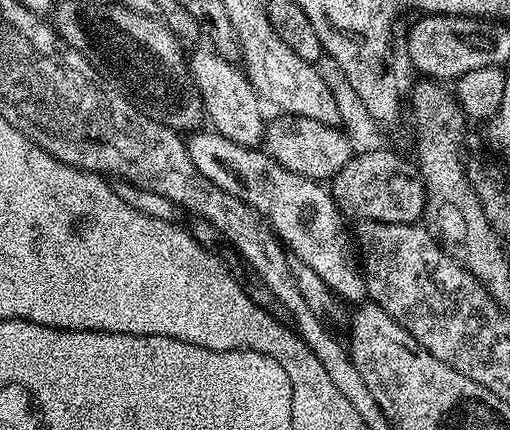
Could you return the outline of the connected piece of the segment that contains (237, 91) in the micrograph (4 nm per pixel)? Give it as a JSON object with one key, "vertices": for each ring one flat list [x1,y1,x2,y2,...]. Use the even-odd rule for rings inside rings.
{"vertices":[[211,49,196,51,193,55,191,52,188,69,192,72,196,92,200,94,207,122,214,130,238,145,259,148,264,141,266,118,260,112,262,100,243,70,233,60,223,59]]}

